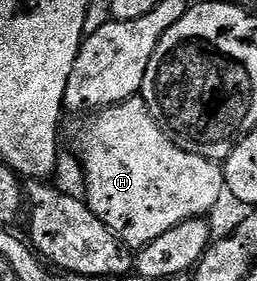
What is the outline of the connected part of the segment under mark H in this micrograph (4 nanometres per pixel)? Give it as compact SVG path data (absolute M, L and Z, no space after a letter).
M141 97L128 98L126 102L98 110L89 120L81 134L81 166L85 169L83 198L89 210L95 212L95 216L103 220L110 232L126 246L146 246L151 244L151 240L159 240L163 232L171 232L171 228L190 222L192 218L208 215L208 210L216 208L221 194L223 198L226 193L222 163L183 152L183 148L176 146L162 132L159 124L155 124Z

